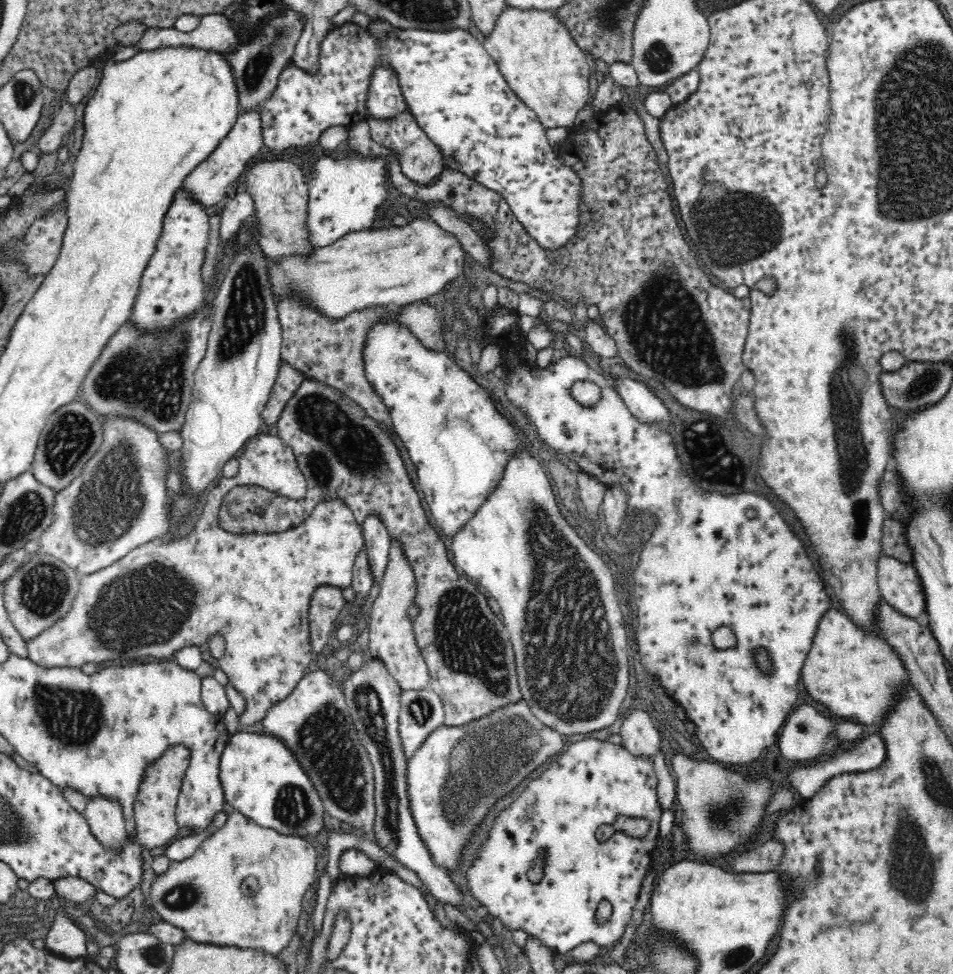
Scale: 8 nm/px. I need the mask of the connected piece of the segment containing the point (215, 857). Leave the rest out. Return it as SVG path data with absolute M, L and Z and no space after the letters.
M229 812L226 823L203 842L203 845L198 848L194 856L180 862L172 861L168 872L152 884L149 904L153 910L160 914L162 919L182 930L185 936L194 942L219 947L261 949L262 951L266 950L268 953L278 954L290 944L292 936L297 932L296 928L300 921L300 916L302 916L304 896L306 896L315 878L316 857L318 853L319 848L313 846L311 839L308 837L298 836L297 834L280 834L273 828L262 828L262 826L257 825L254 821L238 812Z

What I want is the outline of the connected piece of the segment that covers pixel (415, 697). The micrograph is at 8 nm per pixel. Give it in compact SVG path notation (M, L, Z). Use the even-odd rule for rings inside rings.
M430 688L424 690L400 690L398 745L404 758L412 758L414 751L426 740L426 736L444 724L445 713L441 698Z

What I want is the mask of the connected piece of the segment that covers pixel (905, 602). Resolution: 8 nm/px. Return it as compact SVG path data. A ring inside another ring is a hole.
M881 555L877 562L877 585L881 596L896 610L910 618L925 620L925 586L913 563Z

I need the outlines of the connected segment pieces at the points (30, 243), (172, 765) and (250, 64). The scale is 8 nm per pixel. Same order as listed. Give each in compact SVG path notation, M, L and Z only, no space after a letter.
M60 206L54 216L42 217L34 222L26 236L23 260L31 266L31 272L46 274L56 262L64 230L66 230L66 208Z
M170 748L168 754L164 754L164 758L146 768L144 786L140 786L138 798L134 802L134 819L139 842L152 851L155 849L161 851L167 844L179 837L178 832L181 826L177 821L176 809L190 755L188 748Z
M286 11L281 17L276 17L263 30L263 35L241 47L238 45L235 50L222 55L226 65L230 67L230 73L232 73L239 115L258 110L276 90L282 64L289 60L290 56L293 56L295 46L303 31L298 14L296 11Z

